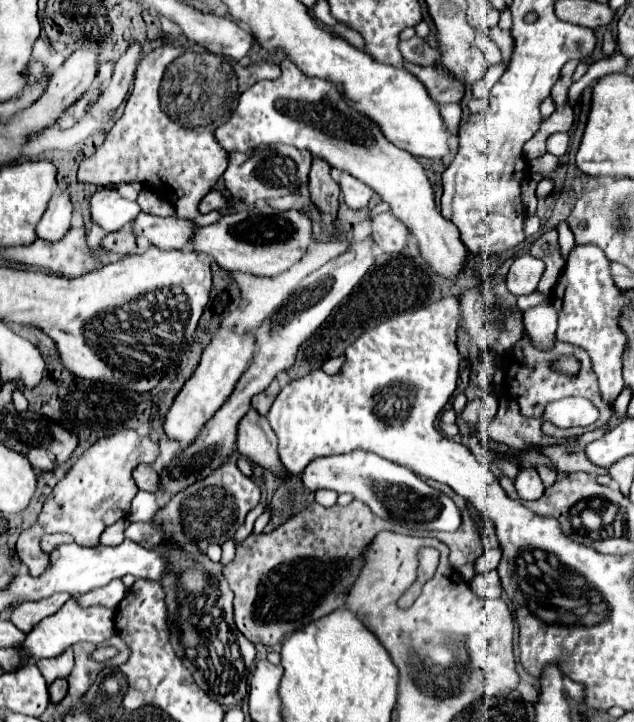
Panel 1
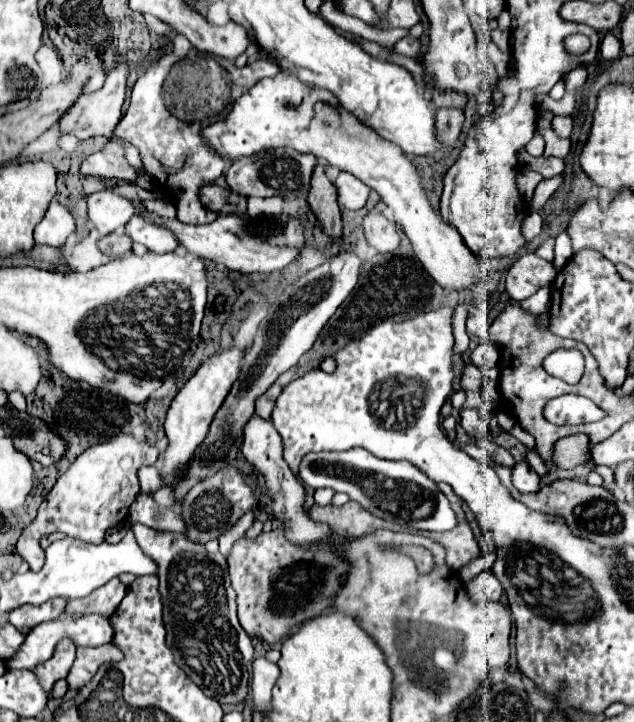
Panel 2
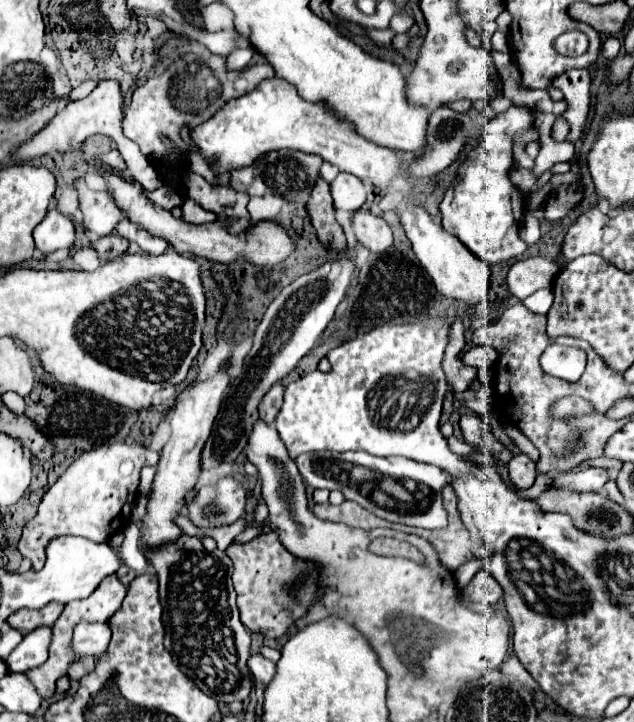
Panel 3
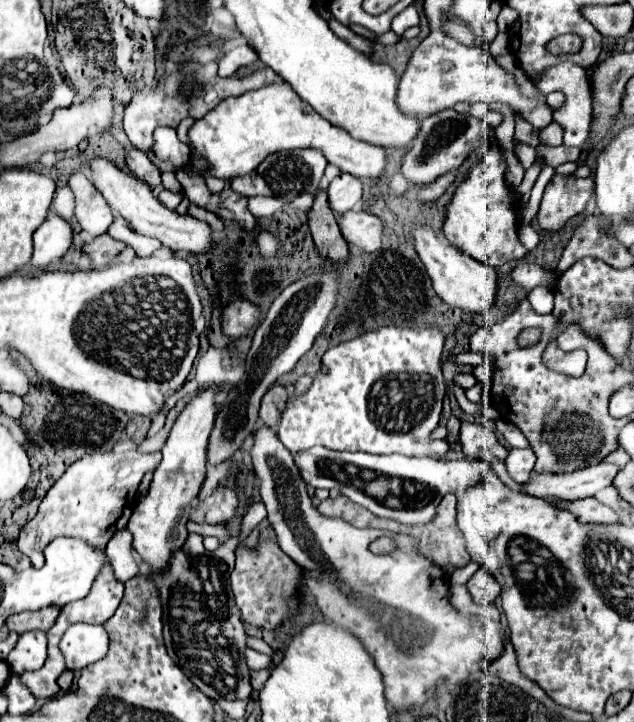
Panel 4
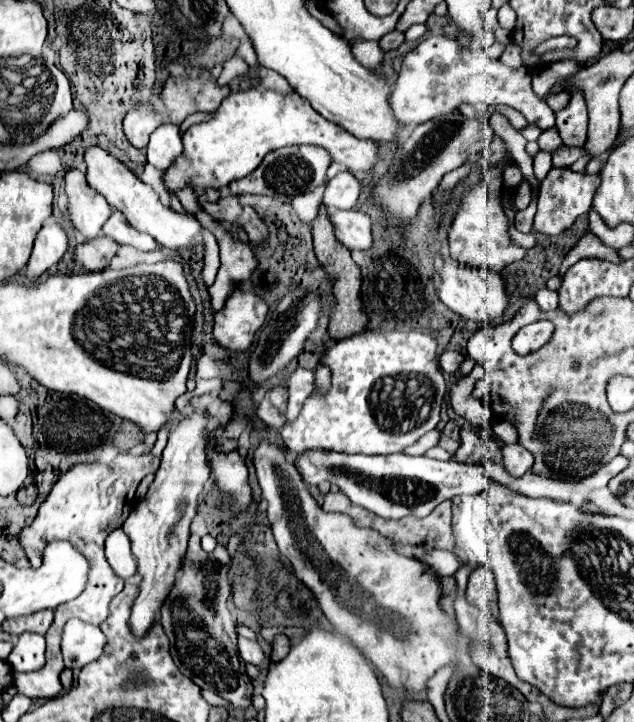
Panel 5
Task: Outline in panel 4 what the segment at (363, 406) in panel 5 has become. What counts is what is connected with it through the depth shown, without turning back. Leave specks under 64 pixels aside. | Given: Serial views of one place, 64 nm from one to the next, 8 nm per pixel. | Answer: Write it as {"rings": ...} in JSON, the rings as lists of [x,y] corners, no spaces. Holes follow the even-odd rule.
{"rings":[[[384,326],[358,338],[340,342],[324,354],[328,374],[318,372],[312,386],[298,398],[290,398],[278,424],[278,438],[290,452],[324,446],[330,450],[368,452],[368,454],[404,454],[430,456],[446,454],[448,444],[430,440],[430,432],[440,422],[446,384],[440,368],[444,334],[438,328],[396,328]]]}

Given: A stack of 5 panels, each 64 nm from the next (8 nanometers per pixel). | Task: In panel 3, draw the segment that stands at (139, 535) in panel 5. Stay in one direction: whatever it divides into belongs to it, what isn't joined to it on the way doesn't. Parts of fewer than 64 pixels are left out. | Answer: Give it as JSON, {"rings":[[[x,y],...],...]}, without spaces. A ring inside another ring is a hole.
{"rings":[[[222,366],[216,376],[212,376],[206,382],[196,382],[192,388],[186,388],[188,396],[180,396],[176,400],[170,422],[172,436],[160,454],[154,484],[148,494],[146,514],[140,520],[140,542],[144,548],[160,548],[160,544],[168,544],[168,540],[176,540],[176,536],[182,536],[182,530],[176,526],[174,518],[180,516],[180,510],[186,506],[186,494],[192,492],[198,482],[202,470],[200,452],[210,436],[226,388],[228,388],[228,374],[226,368]]]}

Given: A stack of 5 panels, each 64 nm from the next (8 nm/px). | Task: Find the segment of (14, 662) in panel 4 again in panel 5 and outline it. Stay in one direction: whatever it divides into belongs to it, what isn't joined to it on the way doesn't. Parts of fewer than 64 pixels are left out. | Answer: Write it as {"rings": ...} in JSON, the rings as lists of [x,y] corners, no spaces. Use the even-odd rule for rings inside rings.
{"rings":[[[22,634],[8,656],[8,664],[14,672],[40,670],[44,666],[44,636]]]}

